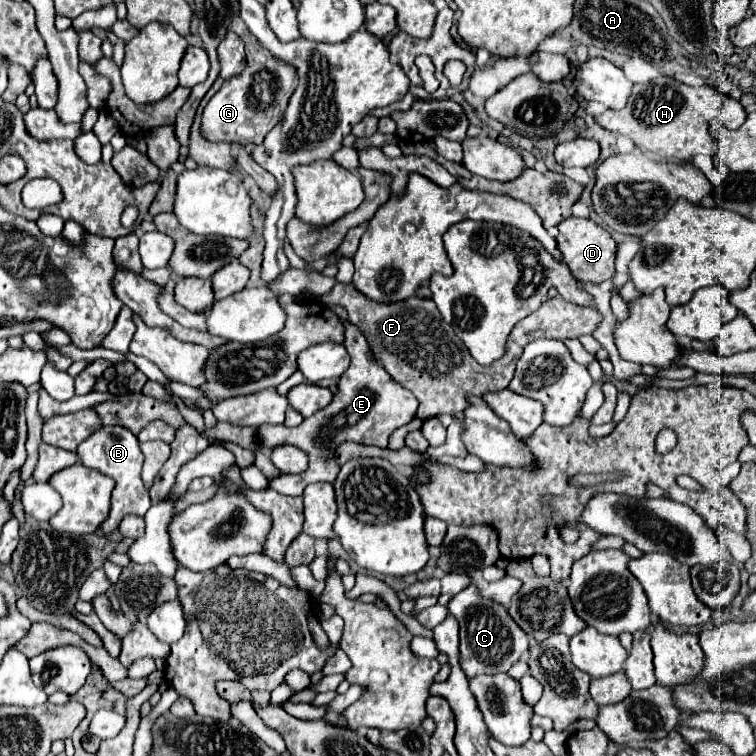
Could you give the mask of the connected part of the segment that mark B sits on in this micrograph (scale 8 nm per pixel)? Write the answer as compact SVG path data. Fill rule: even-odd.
M102 426L100 430L96 430L92 436L88 436L76 450L80 464L94 468L110 478L114 478L116 486L112 490L112 508L108 518L102 522L100 532L104 536L108 536L110 532L114 532L118 528L118 524L122 522L124 516L134 514L134 516L144 516L146 510L150 508L150 496L148 496L148 488L144 486L142 478L140 478L140 470L142 470L142 452L140 452L140 442L138 438L126 430L126 428L118 428L118 426Z

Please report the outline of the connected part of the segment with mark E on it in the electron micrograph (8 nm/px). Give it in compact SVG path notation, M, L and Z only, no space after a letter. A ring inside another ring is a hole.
M342 322L342 324L346 328L344 346L352 362L350 362L350 368L342 374L338 392L334 394L328 408L322 408L316 414L304 418L302 424L294 428L288 428L284 424L278 424L278 426L264 424L258 428L260 442L266 448L274 448L278 444L294 444L302 448L304 452L308 452L310 466L306 470L306 486L312 482L332 482L336 478L340 468L328 458L332 456L338 444L352 440L352 442L374 444L380 448L386 448L392 432L408 424L414 418L416 408L418 408L416 396L410 390L402 388L398 382L394 382L390 374L370 356L370 348L366 344L366 338L362 336L362 330L350 322Z

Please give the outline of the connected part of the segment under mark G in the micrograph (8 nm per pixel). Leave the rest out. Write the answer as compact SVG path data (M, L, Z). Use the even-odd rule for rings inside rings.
M234 16L230 30L234 30L246 44L246 68L242 74L232 76L230 80L226 80L222 84L222 88L214 94L214 98L208 102L208 106L204 108L202 114L202 134L208 140L214 142L238 142L238 144L260 144L264 140L264 136L280 122L288 98L292 96L298 78L296 78L296 70L290 64L278 62L278 60L266 60L260 64L256 64L254 56L270 56L254 36L250 36L246 24L242 22L240 16ZM250 76L252 76L252 84L250 84ZM252 92L252 96L250 96Z

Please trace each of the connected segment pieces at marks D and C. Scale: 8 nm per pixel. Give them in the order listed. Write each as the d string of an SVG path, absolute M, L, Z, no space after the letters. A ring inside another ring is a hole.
M570 216L570 218L562 220L562 224L558 224L558 230L560 230L560 234L558 234L556 242L564 256L564 264L572 270L572 274L580 282L604 282L614 276L616 242L604 228L600 228L592 220Z
M470 584L458 592L448 602L448 610L460 624L460 666L468 678L478 674L508 672L510 666L528 650L528 636L522 632L522 628L518 628L518 624L514 624L508 608L490 598L484 598L478 586Z

